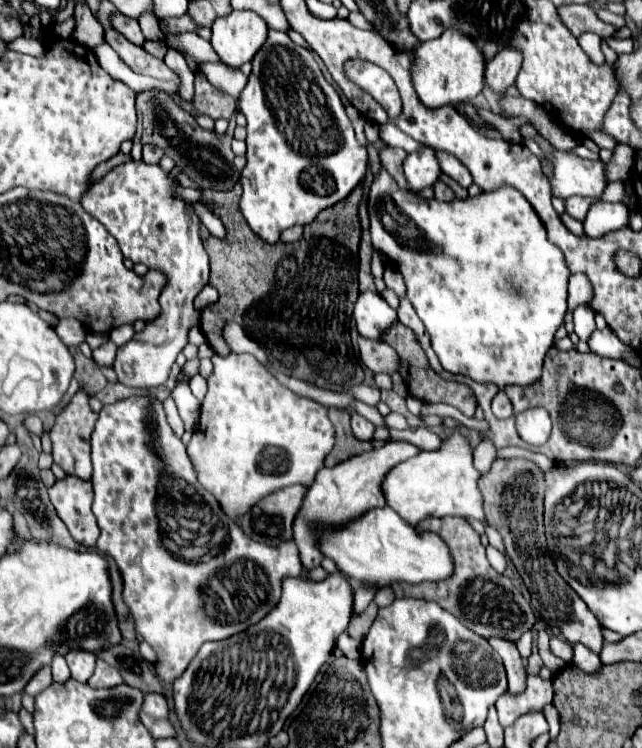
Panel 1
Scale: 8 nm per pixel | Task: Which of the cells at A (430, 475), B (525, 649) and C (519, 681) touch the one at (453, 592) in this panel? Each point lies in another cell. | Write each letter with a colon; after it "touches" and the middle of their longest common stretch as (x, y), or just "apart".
A: touches (442, 517)
B: touches (521, 634)
C: touches (502, 638)

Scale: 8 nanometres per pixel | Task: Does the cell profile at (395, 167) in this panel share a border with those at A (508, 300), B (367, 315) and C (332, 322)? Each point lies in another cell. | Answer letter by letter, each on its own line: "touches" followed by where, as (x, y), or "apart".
A: touches (394, 179)
B: apart
C: apart

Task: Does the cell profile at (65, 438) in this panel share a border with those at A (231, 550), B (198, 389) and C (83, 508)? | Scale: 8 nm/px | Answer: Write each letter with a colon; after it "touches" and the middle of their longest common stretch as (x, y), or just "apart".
A: touches (90, 447)
B: apart
C: touches (78, 477)

